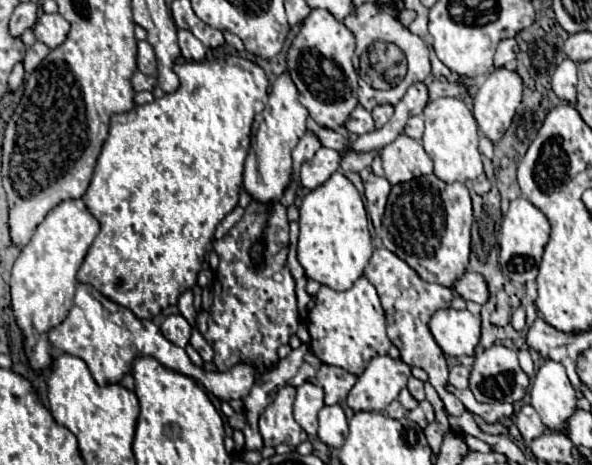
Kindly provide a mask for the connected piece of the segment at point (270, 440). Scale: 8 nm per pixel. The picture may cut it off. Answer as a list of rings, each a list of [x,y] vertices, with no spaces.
[[[284,387],[278,391],[274,403],[266,407],[260,417],[260,433],[264,437],[264,445],[276,447],[280,443],[300,445],[306,441],[306,431],[292,417],[292,403],[296,397],[294,387]]]

